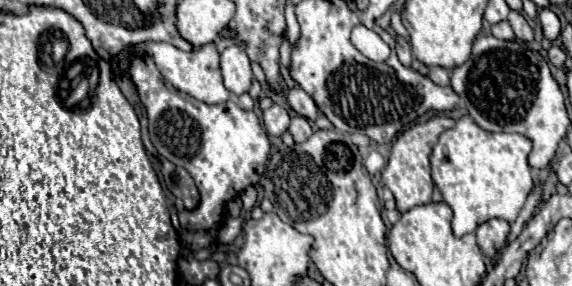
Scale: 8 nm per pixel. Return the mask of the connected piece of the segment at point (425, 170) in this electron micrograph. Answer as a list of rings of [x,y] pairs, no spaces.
[[[434,116],[432,120],[428,122],[422,122],[422,124],[414,124],[410,126],[406,132],[402,132],[394,144],[392,144],[392,150],[390,150],[390,158],[388,158],[388,164],[386,168],[382,170],[382,184],[394,194],[394,200],[396,200],[396,208],[400,214],[408,212],[410,208],[414,206],[422,206],[422,204],[428,204],[430,198],[432,198],[432,190],[434,190],[434,184],[432,184],[432,176],[430,176],[430,152],[438,140],[438,136],[452,128],[456,122],[448,116]]]

